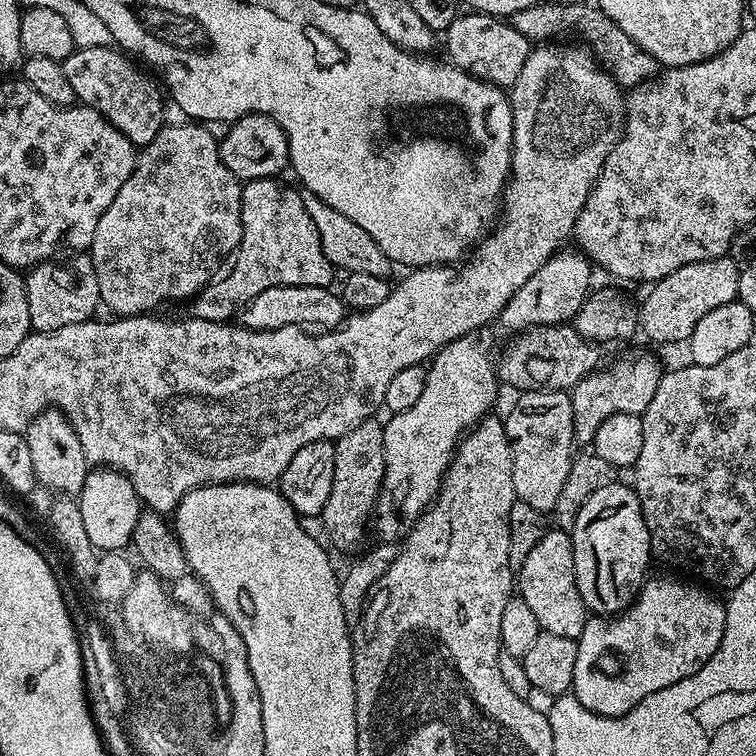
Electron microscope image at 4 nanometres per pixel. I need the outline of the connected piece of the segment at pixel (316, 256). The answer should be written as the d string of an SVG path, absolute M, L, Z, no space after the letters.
M276 178L249 180L241 187L242 238L234 253L236 265L227 269L228 276L213 279L191 301L191 315L195 319L219 324L231 321L262 290L270 290L270 286L326 288L333 283L332 263L324 257L322 238L318 238L314 221L306 214L300 192L280 182Z

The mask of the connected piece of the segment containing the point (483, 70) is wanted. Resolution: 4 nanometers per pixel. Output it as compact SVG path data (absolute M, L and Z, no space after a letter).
M465 11L457 15L454 22L450 22L446 33L448 39L447 59L461 68L464 72L469 72L474 78L485 80L488 84L496 84L505 90L511 89L512 83L522 74L522 66L526 66L526 58L530 51L530 42L507 20L498 16L488 16L485 12Z

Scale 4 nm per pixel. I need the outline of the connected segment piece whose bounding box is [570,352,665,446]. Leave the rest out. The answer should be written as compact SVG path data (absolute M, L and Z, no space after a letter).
M640 352L637 356L624 356L613 364L607 364L582 378L570 390L577 445L591 445L594 434L598 434L598 426L602 426L602 422L606 422L610 414L643 414L646 406L650 406L654 399L654 390L658 390L658 382L665 374L665 369L660 368L659 362L648 352Z

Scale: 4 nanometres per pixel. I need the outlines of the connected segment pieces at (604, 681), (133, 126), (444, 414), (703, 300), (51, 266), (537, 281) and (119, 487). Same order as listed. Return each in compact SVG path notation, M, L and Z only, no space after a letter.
M668 576L645 579L640 593L629 608L614 616L597 616L585 619L578 646L578 659L574 661L574 682L570 692L577 702L599 716L624 716L642 698L682 678L690 678L718 650L726 630L726 604L723 599L711 596L707 587L699 583L687 584L684 580L671 580Z
M110 47L77 48L62 63L77 101L85 108L98 110L98 114L122 130L122 134L126 134L132 144L143 146L149 144L160 133L160 129L165 127L164 100L160 97L161 85L156 85L143 72L143 67L135 68L131 62L123 51Z
M484 335L463 336L440 349L427 365L426 387L422 389L418 402L414 402L410 410L393 412L387 417L389 420L383 421L386 470L374 509L377 541L403 541L408 531L416 524L417 518L440 493L440 484L448 473L452 455L466 430L475 428L478 421L493 411L492 403L496 400L496 384L498 385L498 364L494 359L494 352L492 356L492 340Z
M731 255L719 256L713 260L690 262L674 274L666 274L666 278L655 281L648 292L648 297L638 304L640 313L639 331L645 332L656 344L676 344L687 342L694 326L710 310L718 310L718 306L726 306L738 297L738 278L741 265Z
M72 254L61 264L45 262L27 269L24 276L26 302L30 302L30 322L37 332L53 332L74 322L91 320L97 315L96 307L102 301L98 290L98 274L92 265L91 255Z
M561 250L551 256L535 272L534 278L530 278L530 282L518 289L510 302L506 302L498 317L498 324L501 324L508 334L519 334L526 328L539 328L542 324L568 324L575 317L576 311L584 305L584 300L593 287L594 265L584 252L568 251Z
M96 466L89 471L82 486L78 503L82 510L83 539L105 553L124 550L132 543L135 523L138 522L142 505L136 497L134 486L123 472L115 468Z

